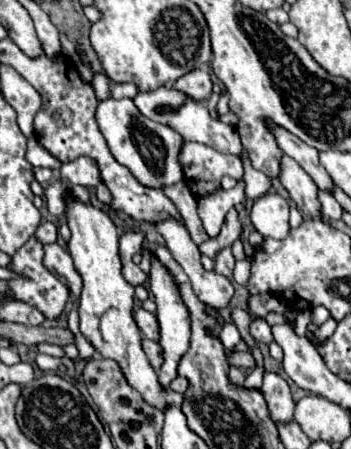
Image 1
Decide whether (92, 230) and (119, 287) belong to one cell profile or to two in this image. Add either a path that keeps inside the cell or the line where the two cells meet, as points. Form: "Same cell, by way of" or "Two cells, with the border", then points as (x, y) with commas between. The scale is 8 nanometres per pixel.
Same cell, by way of (107, 267)

